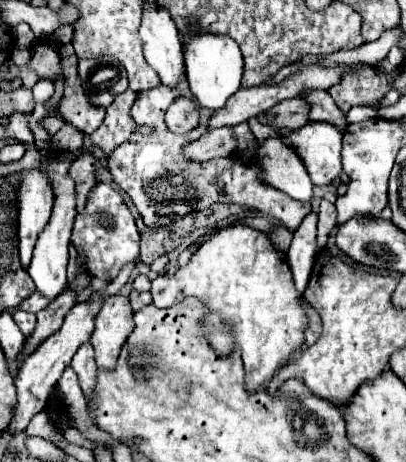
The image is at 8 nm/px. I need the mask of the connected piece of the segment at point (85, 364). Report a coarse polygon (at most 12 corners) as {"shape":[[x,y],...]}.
{"shape":[[84,343],[70,367],[76,371],[86,399],[94,397],[94,351]]}

